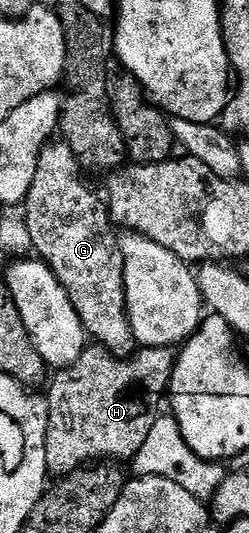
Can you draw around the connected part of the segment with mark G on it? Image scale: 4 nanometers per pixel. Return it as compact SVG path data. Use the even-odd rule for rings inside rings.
M52 140L44 147L38 160L38 172L34 172L34 184L30 184L28 197L22 203L24 226L28 229L28 238L37 250L39 257L54 272L56 279L66 288L70 304L78 312L84 325L84 333L89 339L105 346L119 358L127 358L134 350L134 339L128 309L126 308L126 288L124 287L124 257L120 251L117 227L103 197L100 198L84 183L80 175L82 163L74 156L68 143Z

